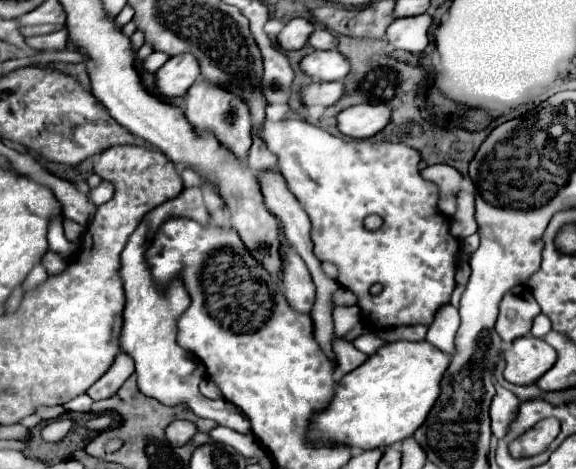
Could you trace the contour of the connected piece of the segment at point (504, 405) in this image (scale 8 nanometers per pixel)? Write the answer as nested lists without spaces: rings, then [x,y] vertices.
[[[496,386],[496,396],[492,400],[490,408],[490,418],[492,418],[492,434],[502,440],[506,436],[506,430],[510,428],[512,422],[512,406],[518,406],[518,400],[512,402],[512,392],[506,388]]]

